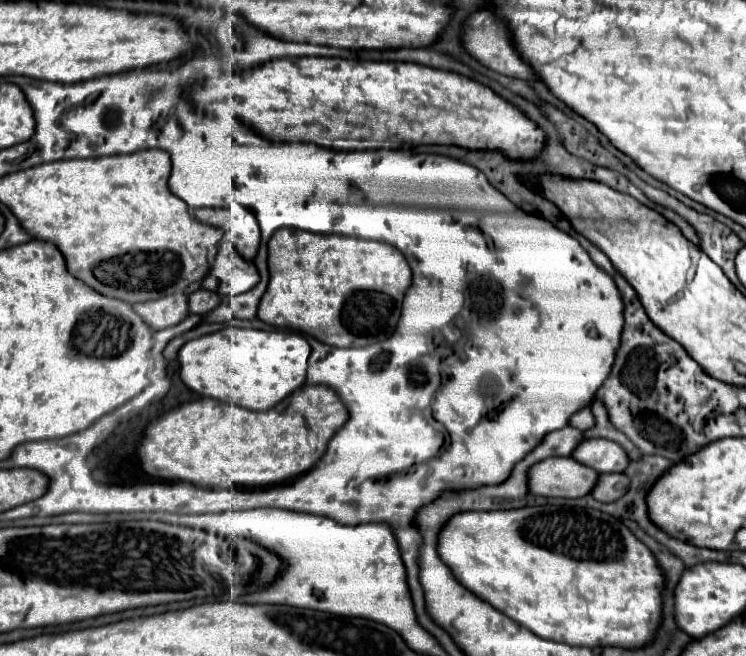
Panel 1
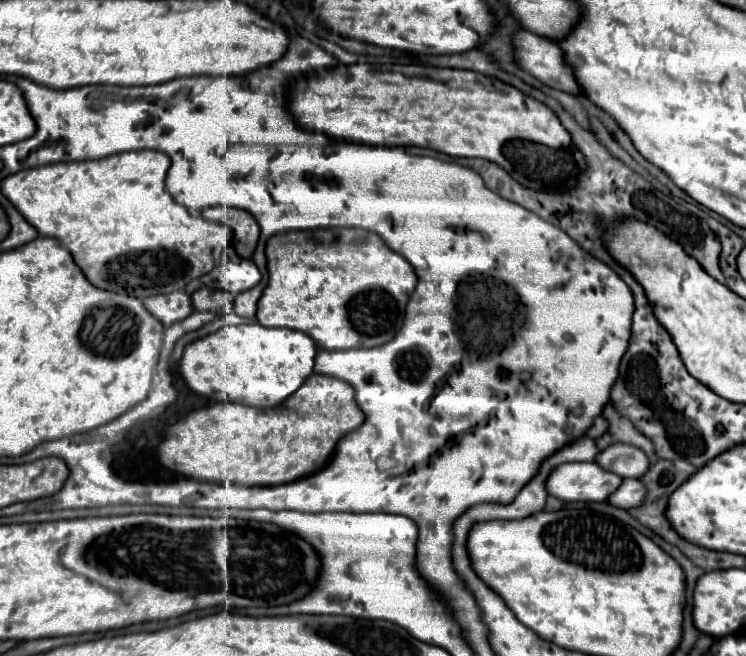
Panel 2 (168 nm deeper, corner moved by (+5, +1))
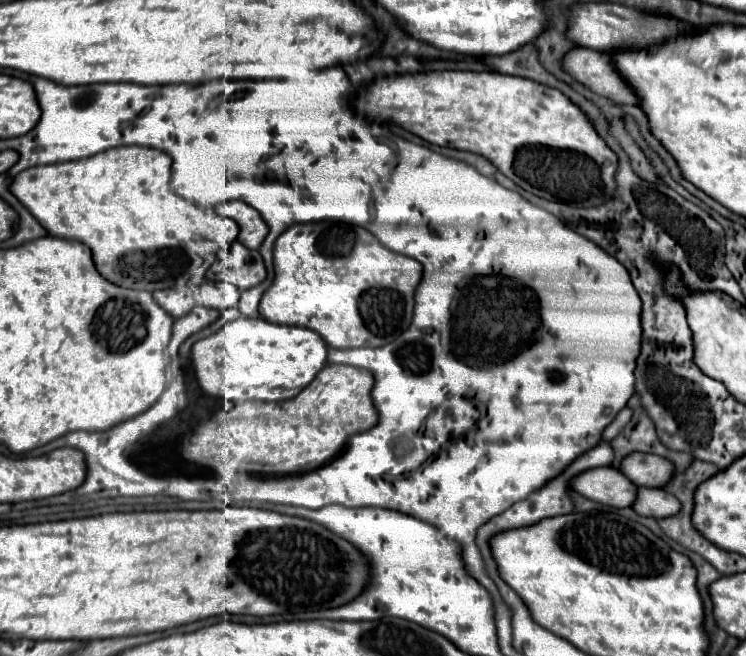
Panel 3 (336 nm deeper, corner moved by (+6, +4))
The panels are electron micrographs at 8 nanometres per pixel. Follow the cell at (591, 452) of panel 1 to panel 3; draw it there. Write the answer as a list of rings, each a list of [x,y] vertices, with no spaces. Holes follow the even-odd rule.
[[[627,454],[627,458],[621,462],[619,468],[625,476],[629,476],[629,480],[635,486],[651,486],[651,488],[659,488],[665,486],[669,482],[669,478],[673,476],[673,464],[667,462],[661,456],[655,454]]]

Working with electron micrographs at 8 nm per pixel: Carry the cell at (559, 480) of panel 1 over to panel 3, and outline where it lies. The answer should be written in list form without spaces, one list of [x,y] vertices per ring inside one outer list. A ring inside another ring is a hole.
[[[601,466],[597,470],[585,470],[585,474],[577,474],[577,478],[573,478],[573,490],[589,500],[613,508],[625,508],[633,504],[637,486],[617,468]]]

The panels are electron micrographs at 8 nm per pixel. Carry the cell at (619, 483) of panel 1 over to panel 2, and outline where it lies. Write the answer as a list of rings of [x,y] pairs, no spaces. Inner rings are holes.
[[[624,479],[614,497],[610,497],[610,503],[620,509],[634,509],[644,503],[644,497],[646,497],[646,487],[640,479]]]

